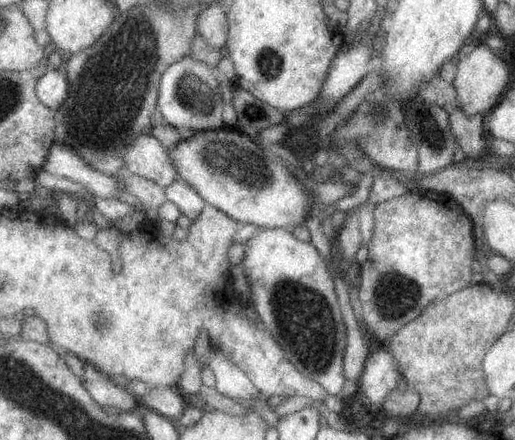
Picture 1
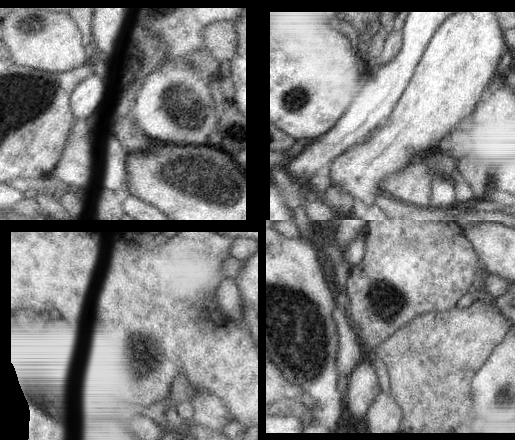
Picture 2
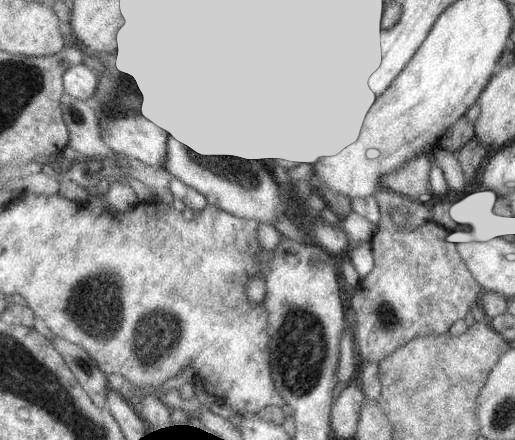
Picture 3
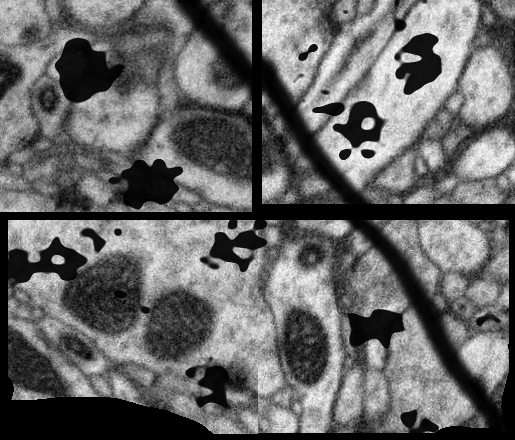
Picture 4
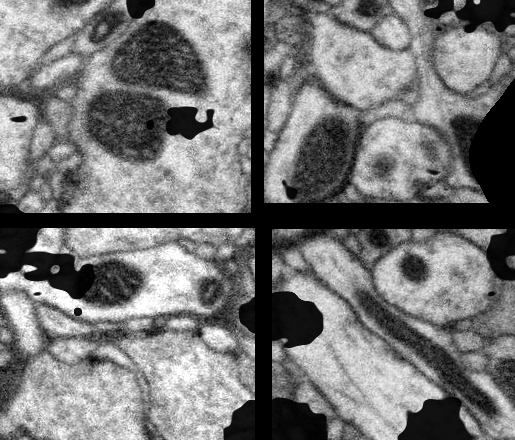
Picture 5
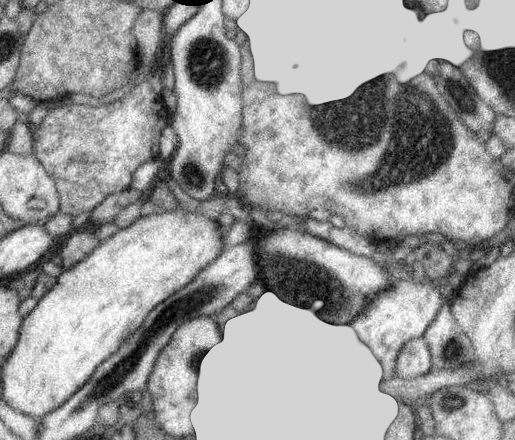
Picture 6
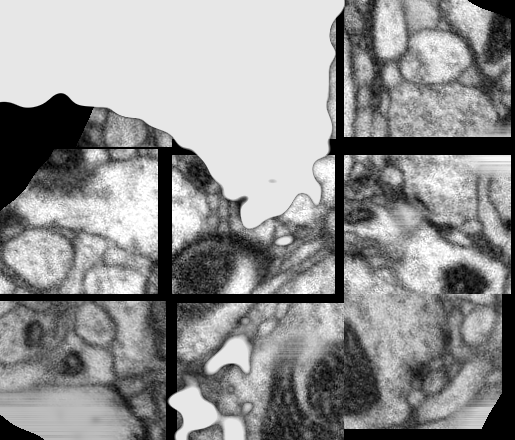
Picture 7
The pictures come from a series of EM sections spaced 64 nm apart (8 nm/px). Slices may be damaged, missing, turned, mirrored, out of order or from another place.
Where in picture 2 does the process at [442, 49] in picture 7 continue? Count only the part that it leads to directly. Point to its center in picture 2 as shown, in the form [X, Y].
[505, 252]

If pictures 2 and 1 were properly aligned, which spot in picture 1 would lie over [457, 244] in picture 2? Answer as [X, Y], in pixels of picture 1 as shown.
[461, 223]

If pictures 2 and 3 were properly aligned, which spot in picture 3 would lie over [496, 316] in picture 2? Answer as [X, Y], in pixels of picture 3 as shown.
[492, 337]

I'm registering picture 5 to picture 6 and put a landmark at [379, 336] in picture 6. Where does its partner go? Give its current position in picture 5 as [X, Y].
[371, 73]

